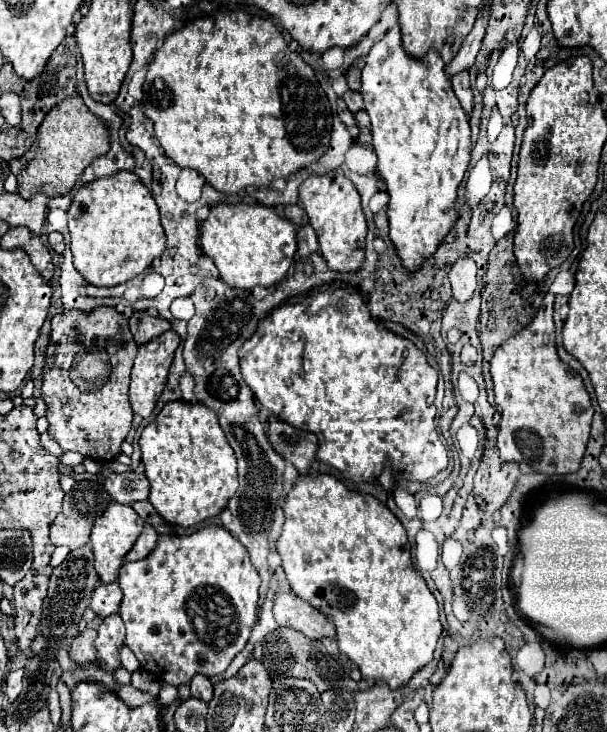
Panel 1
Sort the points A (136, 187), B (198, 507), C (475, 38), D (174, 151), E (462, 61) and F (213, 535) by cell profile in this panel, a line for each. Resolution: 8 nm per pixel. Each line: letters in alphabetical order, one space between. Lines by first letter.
A
B
C E
D
F

